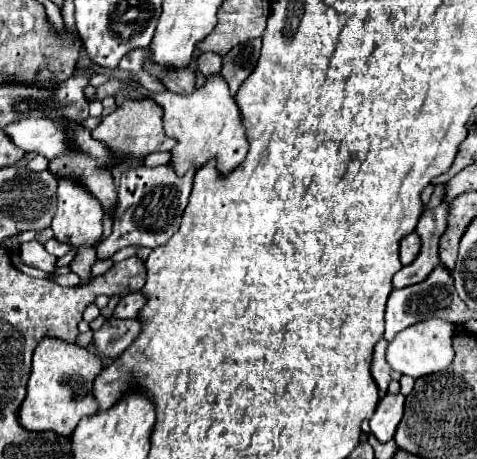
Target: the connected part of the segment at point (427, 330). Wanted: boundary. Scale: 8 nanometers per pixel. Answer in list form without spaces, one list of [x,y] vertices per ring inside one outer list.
[[[429,320],[429,322],[417,322],[417,326],[405,328],[397,338],[387,346],[387,362],[393,370],[407,374],[411,378],[429,376],[435,372],[445,370],[453,362],[453,346],[451,338],[455,334],[455,324],[445,320]]]

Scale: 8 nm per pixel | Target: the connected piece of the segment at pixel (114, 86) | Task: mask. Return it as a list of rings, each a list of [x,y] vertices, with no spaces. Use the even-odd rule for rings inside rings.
[[[111,78],[111,80],[107,80],[105,84],[101,84],[101,86],[97,88],[95,96],[89,98],[89,102],[93,102],[93,100],[99,100],[99,102],[101,102],[105,96],[115,96],[121,88],[123,88],[123,84],[121,84],[119,80],[115,80],[115,78]]]

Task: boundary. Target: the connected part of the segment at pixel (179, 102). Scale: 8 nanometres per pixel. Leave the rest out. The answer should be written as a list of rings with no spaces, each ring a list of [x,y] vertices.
[[[219,74],[207,78],[205,84],[189,96],[173,94],[169,90],[161,93],[151,92],[135,82],[131,82],[130,86],[139,90],[144,97],[151,98],[159,102],[159,106],[163,106],[165,134],[177,140],[175,148],[171,150],[169,164],[179,176],[185,176],[191,168],[199,170],[209,160],[215,160],[217,170],[225,176],[245,160],[247,138],[245,128],[241,126],[241,114],[237,110],[235,98],[229,94],[229,88],[225,86],[225,80]]]

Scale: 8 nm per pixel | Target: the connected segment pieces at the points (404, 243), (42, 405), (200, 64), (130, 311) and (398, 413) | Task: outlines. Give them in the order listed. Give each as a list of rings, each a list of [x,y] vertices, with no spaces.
[[[411,232],[409,236],[401,240],[401,262],[403,264],[411,264],[419,252],[421,252],[421,238],[417,232]]]
[[[45,338],[33,352],[33,370],[27,382],[27,396],[19,406],[19,422],[29,432],[51,430],[59,436],[71,436],[83,416],[99,412],[93,396],[93,382],[101,372],[99,356],[77,344],[63,344],[55,338]]]
[[[206,52],[196,58],[197,70],[204,76],[217,74],[222,68],[222,57],[213,52]]]
[[[141,292],[129,294],[129,296],[119,300],[119,304],[115,306],[113,316],[115,318],[137,318],[139,310],[143,308],[143,304],[145,304],[145,296]]]
[[[385,394],[381,396],[375,414],[369,420],[371,432],[379,442],[389,442],[397,430],[397,424],[404,414],[406,397],[399,394]]]

